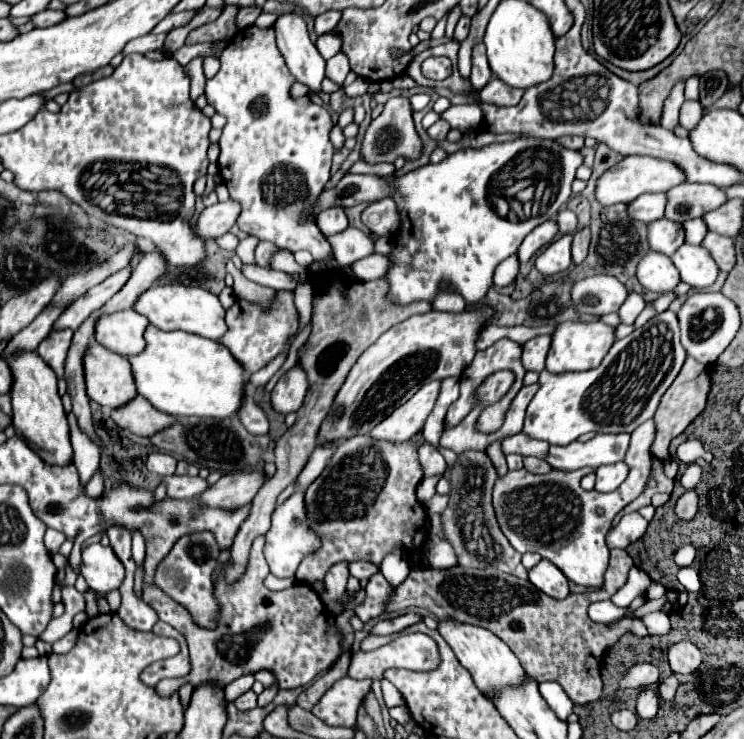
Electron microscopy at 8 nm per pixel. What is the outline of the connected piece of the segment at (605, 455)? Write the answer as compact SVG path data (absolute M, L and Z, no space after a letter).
M596 434L590 442L574 440L568 446L552 446L546 462L552 470L572 472L584 466L602 466L622 462L628 450L630 434Z

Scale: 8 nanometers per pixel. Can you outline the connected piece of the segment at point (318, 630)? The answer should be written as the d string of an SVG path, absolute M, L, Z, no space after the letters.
M258 538L252 544L246 580L242 580L234 592L230 592L230 588L226 588L222 582L216 582L214 586L214 594L222 604L222 620L218 622L216 630L198 628L178 602L156 586L144 586L142 600L156 610L158 620L184 634L192 660L192 672L180 682L162 680L154 686L160 696L170 696L184 684L190 684L194 690L202 684L226 688L238 676L256 674L260 670L272 672L280 690L292 690L308 686L322 670L328 670L336 662L336 658L342 654L342 634L336 622L328 622L328 610L316 590L298 580L296 586L288 590L272 592L262 584L266 574L268 568L262 556L262 538Z

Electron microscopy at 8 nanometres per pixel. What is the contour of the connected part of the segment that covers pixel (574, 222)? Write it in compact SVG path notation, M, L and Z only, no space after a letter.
M562 210L556 214L556 222L560 226L562 234L574 234L578 230L578 218L574 212L570 210Z

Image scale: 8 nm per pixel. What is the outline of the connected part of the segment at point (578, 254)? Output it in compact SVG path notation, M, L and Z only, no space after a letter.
M590 228L578 230L572 240L572 262L574 264L584 262L586 254L588 254L588 244L590 244Z

